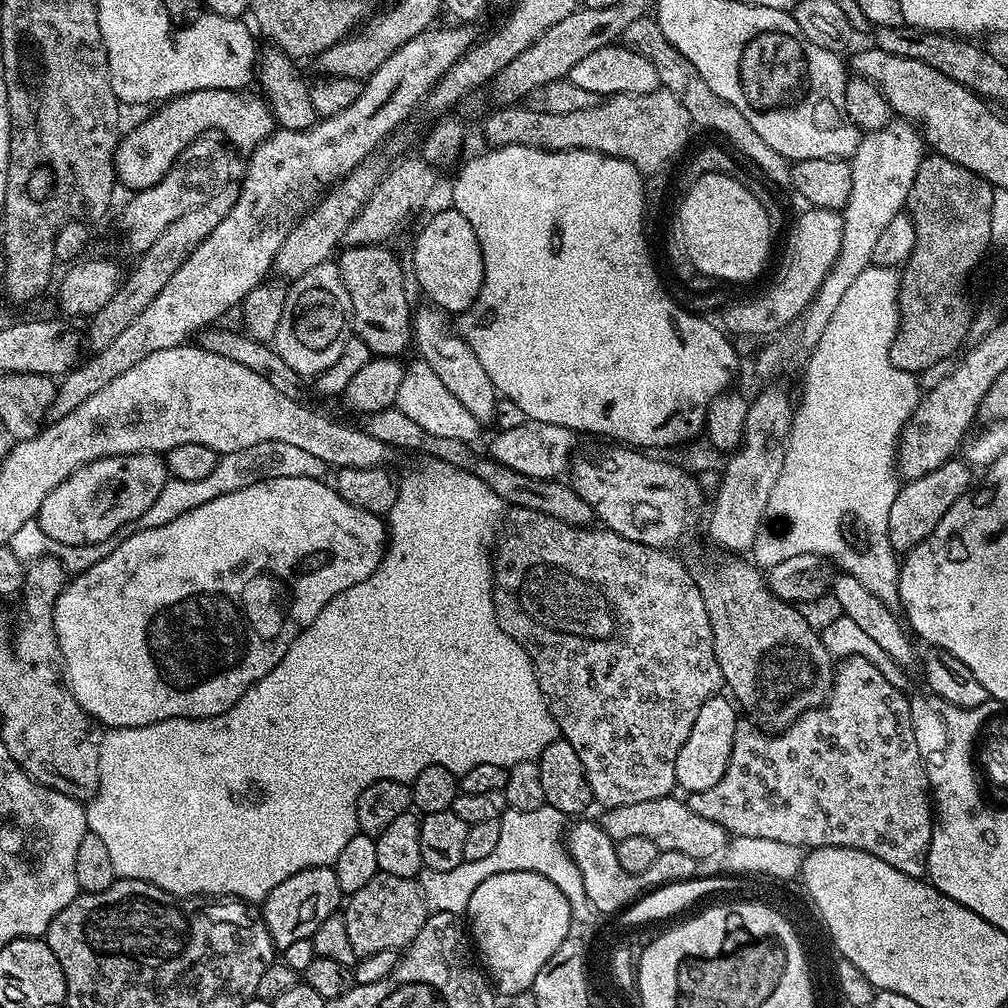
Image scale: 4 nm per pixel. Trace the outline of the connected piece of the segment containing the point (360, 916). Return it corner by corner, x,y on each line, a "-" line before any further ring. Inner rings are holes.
377,872
362,890
351,893
342,908
346,934
354,945
357,957
378,954
378,950
403,950
422,930
429,918
430,909
413,878
398,878
394,874

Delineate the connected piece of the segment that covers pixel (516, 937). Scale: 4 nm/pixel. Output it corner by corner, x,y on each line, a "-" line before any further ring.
507,872
486,878
486,882
482,882
482,886
474,890
474,894
470,894
466,920
470,925
470,940
474,945
475,955
495,991
505,998
531,989
534,978
538,978
538,970
542,970
542,966
550,962
554,950
562,946
562,942
574,928
566,894
562,894
562,890
558,890
558,886
550,882
550,878
542,878
542,874
533,872

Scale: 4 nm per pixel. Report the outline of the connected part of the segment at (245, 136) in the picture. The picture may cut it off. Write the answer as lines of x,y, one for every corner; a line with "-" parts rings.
207,88
197,92
187,92
181,96
173,96
171,100
161,103
153,116
148,116
137,128
123,133
116,146
116,178
121,185
131,190
154,187
162,181
173,168
179,156
196,140
207,137
211,128
217,128
232,144
237,144
244,154
251,154
267,136
274,131
274,112
269,101
263,95
255,96
252,90
233,90
230,88

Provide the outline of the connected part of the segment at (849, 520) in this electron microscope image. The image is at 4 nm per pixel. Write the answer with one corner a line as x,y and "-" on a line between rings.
869,266
850,282
842,302
834,309
834,314
830,317
830,326
820,336
820,341
812,349
807,357
808,369
804,372
804,393
800,396
800,405
795,405
792,413
792,428
788,436
788,443
785,446
785,462
782,465
782,472
778,476
778,482
774,485
774,490
770,493
770,500
766,503
766,514
759,524
758,534
755,535
754,542
750,549
750,556
753,563
762,570
773,568
779,562
792,558
799,554
814,554
832,561
845,575
858,578
866,590
876,592
876,560
893,559
894,553
890,546
890,505
894,503
894,498
898,494
902,483
898,475
898,449
900,447
900,437
904,434
904,427
908,425
908,420
914,414
914,410
920,405
922,388
916,385
917,377
910,373
898,370
890,362
890,348
895,340
895,334
899,330
899,288
901,277
897,269
878,268

